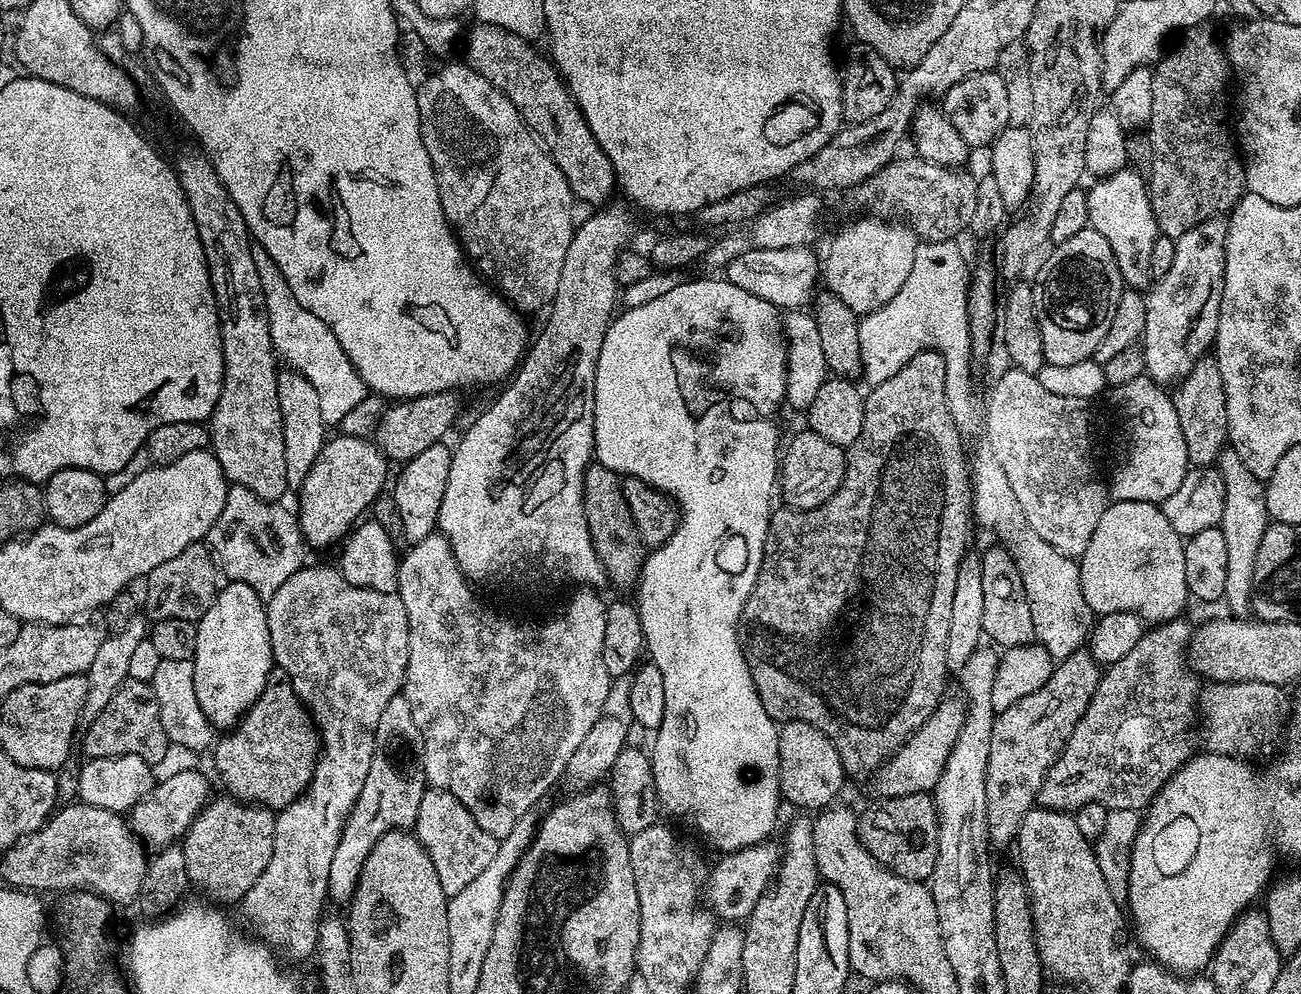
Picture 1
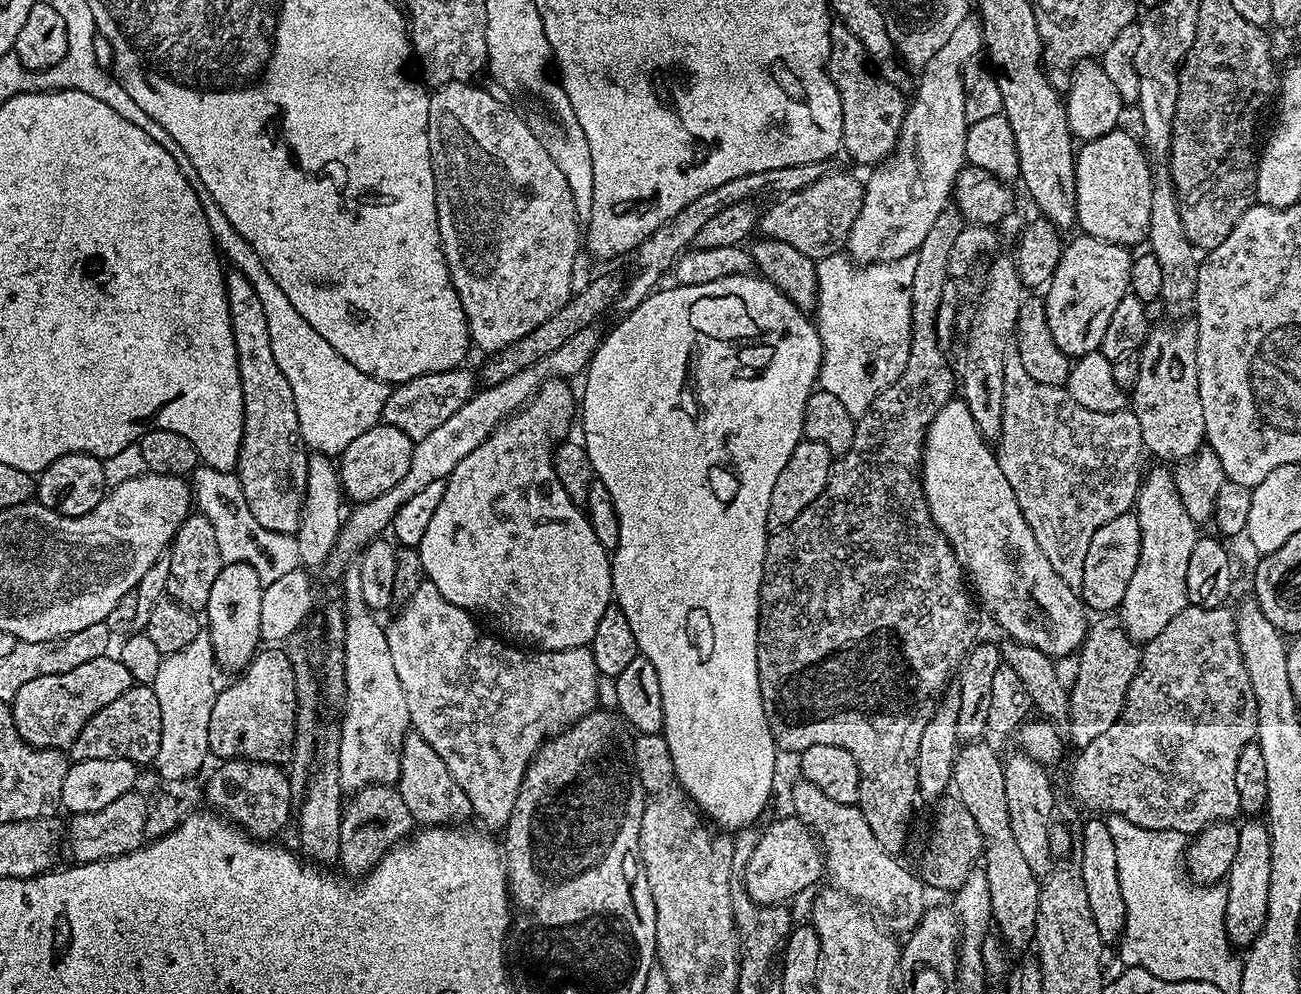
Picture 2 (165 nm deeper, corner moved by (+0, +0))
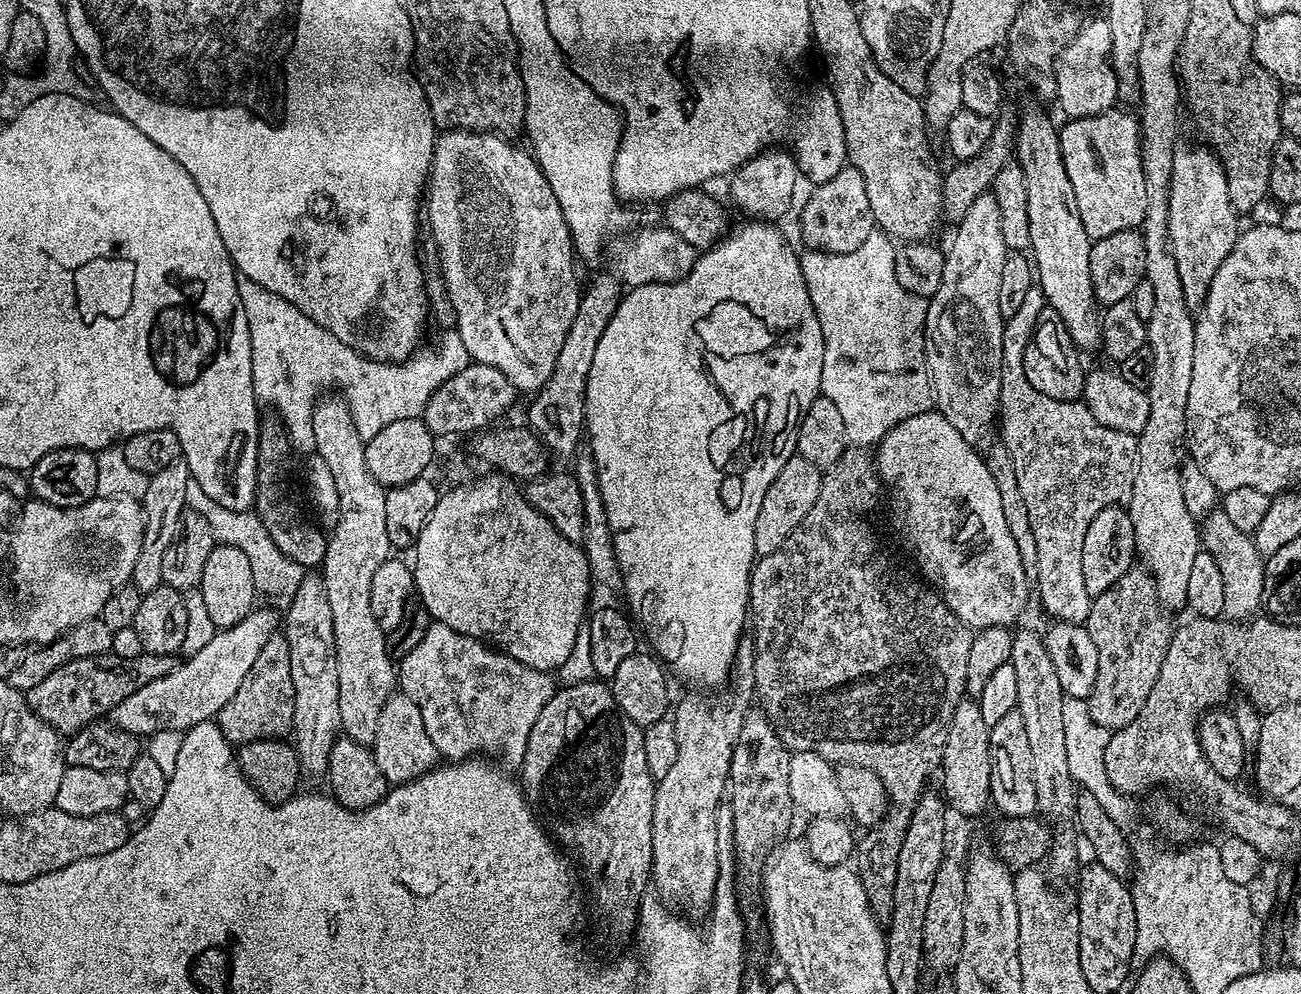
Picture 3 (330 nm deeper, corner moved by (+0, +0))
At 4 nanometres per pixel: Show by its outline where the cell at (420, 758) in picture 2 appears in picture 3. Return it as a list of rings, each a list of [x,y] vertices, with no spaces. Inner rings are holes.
[[[403,694],[389,695],[388,701],[382,706],[376,743],[371,745],[371,749],[382,774],[392,786],[418,778],[438,764],[436,747],[434,742],[430,742],[430,734],[426,734],[426,725],[422,723],[422,710],[418,710],[418,706]]]

